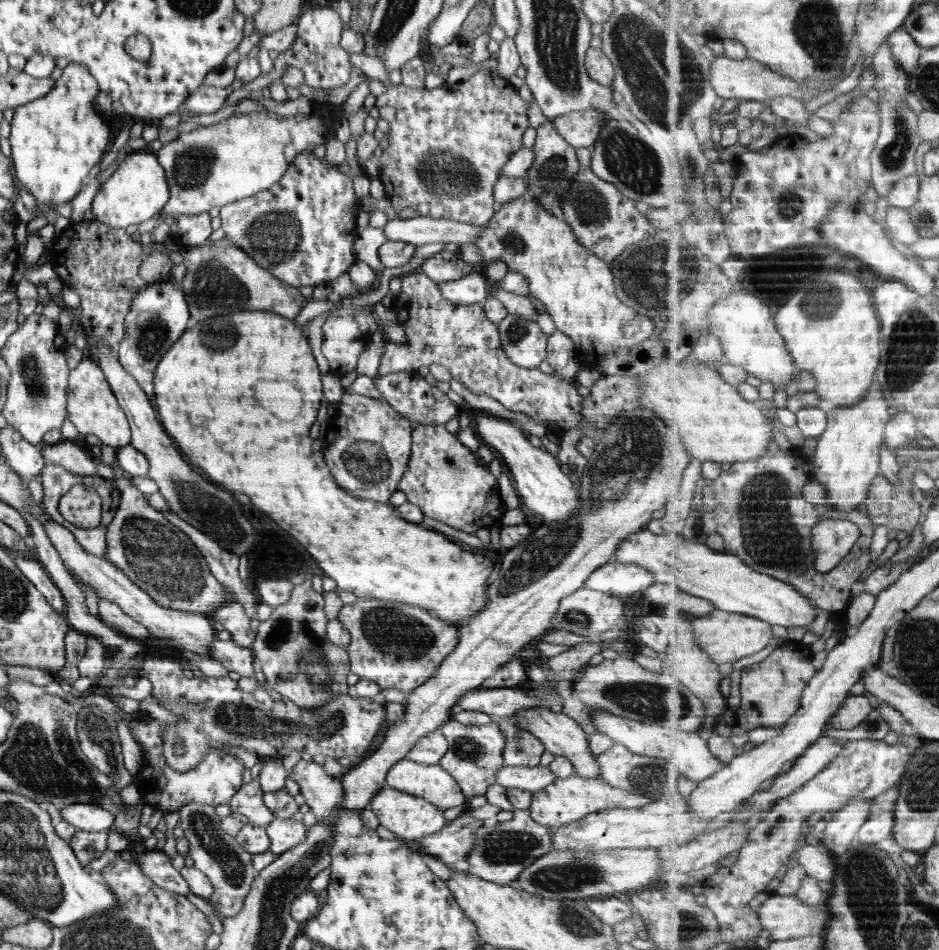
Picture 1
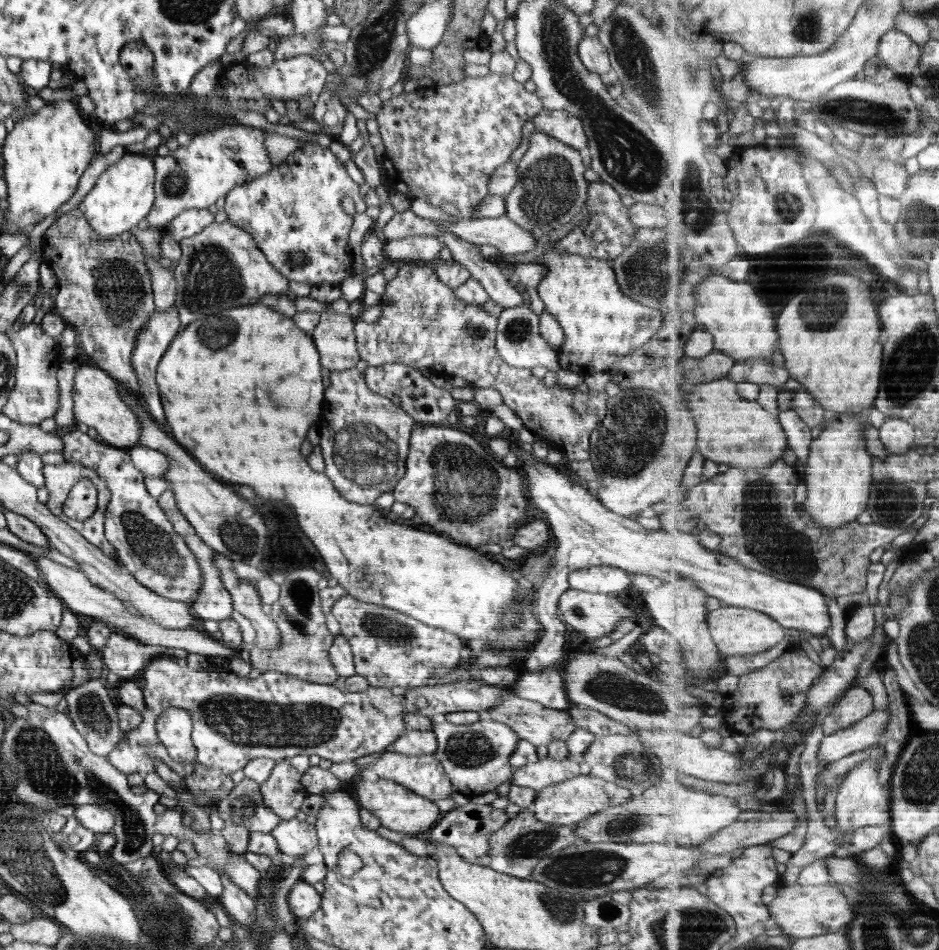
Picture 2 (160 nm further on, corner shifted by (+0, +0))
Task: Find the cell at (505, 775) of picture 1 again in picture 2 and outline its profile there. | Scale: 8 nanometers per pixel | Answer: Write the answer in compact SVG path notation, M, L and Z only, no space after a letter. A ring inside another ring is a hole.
M546 757L538 762L515 768L510 782L512 785L530 787L538 792L576 775L580 775L580 763L568 757L560 760Z

